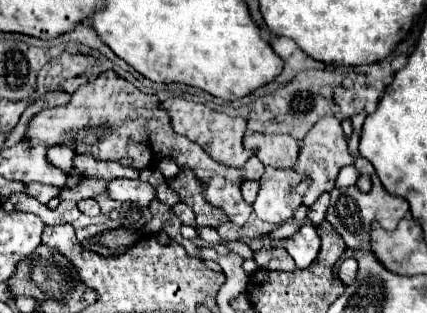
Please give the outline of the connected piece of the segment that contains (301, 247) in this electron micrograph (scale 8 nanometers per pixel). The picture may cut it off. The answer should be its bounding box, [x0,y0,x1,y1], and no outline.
[284,224,320,270]

